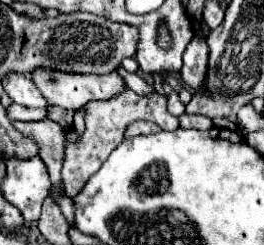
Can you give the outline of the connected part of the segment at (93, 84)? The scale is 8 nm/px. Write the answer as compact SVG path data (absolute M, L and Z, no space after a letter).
M37 68L33 70L31 78L39 86L43 96L49 98L49 104L73 112L77 112L91 100L115 98L127 86L123 76L117 72L97 76L97 74L67 74Z

